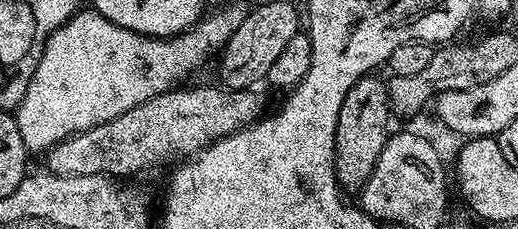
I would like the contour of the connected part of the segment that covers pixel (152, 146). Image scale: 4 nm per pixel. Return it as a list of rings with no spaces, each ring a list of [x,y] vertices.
[[[185,86],[161,92],[155,98],[127,110],[127,114],[119,118],[111,118],[85,132],[68,136],[44,153],[44,167],[57,176],[95,174],[129,178],[132,172],[141,172],[168,160],[192,158],[216,140],[254,124],[266,111],[265,100],[257,90],[228,91],[221,86],[181,87]]]

